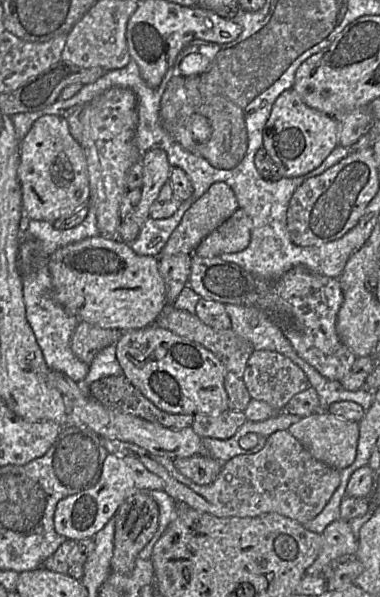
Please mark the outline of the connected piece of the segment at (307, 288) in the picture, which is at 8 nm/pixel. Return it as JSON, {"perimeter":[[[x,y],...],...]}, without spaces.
{"perimeter":[[[192,255],[188,286],[201,298],[207,300],[262,310],[289,340],[296,354],[329,380],[340,382],[349,373],[357,358],[340,340],[336,332],[337,316],[343,303],[343,291],[337,278],[313,273],[305,265],[296,265],[278,279],[265,279],[234,262],[224,261],[219,256],[202,258]]]}

